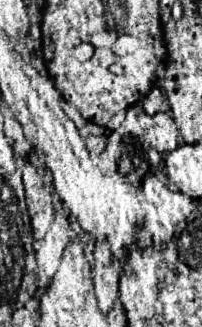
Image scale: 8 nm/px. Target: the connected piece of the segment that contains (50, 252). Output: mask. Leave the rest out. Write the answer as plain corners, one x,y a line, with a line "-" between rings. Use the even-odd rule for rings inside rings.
55,220
51,228
45,232
45,236
35,242
39,294
45,290
49,278
57,272
61,264
61,256
69,244
71,244
71,238
67,234
67,228
59,220

